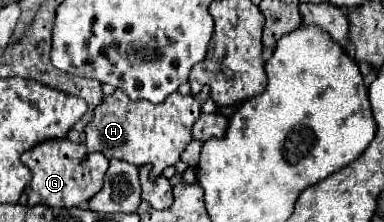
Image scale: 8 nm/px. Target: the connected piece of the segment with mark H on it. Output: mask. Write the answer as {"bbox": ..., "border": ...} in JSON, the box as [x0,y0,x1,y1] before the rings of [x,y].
{"bbox":[86,89,202,177],"border":[[[116,89],[112,95],[106,95],[98,109],[94,109],[94,119],[86,125],[86,147],[88,153],[100,151],[108,159],[116,157],[128,161],[136,167],[150,163],[152,177],[160,177],[168,165],[180,161],[182,151],[192,141],[192,125],[200,117],[202,101],[194,95],[172,93],[162,103],[154,105],[150,101],[130,101],[126,93]]]}

